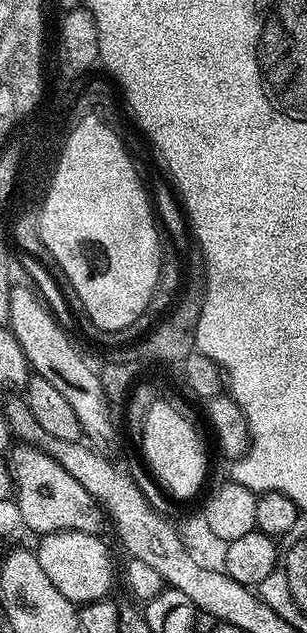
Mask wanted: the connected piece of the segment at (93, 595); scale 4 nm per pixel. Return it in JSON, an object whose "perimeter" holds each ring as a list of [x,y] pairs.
{"perimeter":[[[46,533],[39,538],[40,546],[35,546],[34,552],[38,563],[42,563],[42,571],[46,571],[46,579],[66,595],[74,603],[103,601],[112,589],[112,557],[108,554],[108,545],[103,536],[95,533]]]}

